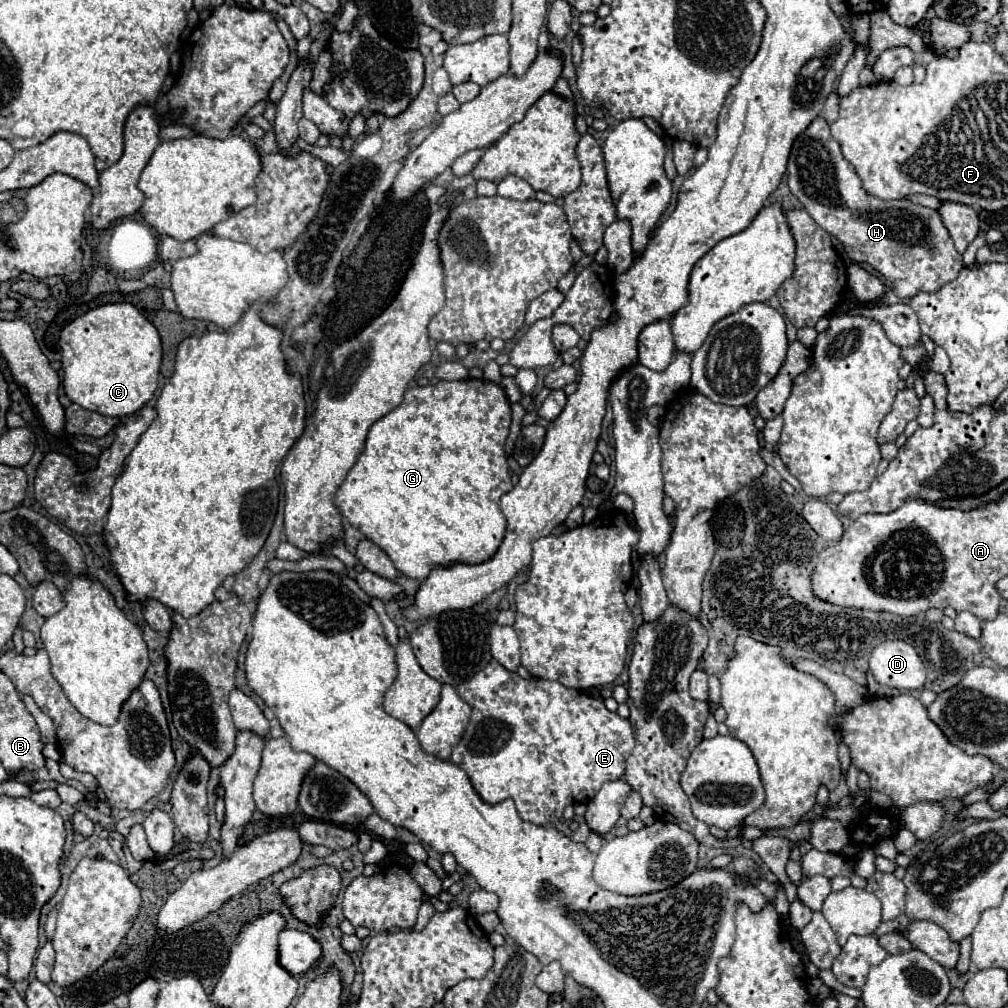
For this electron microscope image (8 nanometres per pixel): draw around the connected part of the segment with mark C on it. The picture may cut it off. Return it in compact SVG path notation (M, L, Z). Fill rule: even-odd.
M127 302L105 304L89 310L87 314L69 322L61 336L61 362L63 362L63 388L71 402L81 408L105 414L105 416L129 416L149 402L157 390L159 366L161 366L161 338L157 328L133 306Z

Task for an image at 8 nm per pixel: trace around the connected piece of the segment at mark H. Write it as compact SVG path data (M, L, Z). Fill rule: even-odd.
M815 118L809 124L809 128L797 136L791 156L789 156L787 172L789 172L789 190L793 192L793 196L799 198L799 202L805 206L809 216L823 230L827 230L831 236L843 242L845 252L853 262L867 262L877 272L881 272L893 284L893 292L899 298L913 298L919 292L937 292L941 286L955 280L959 270L963 268L963 258L955 250L953 240L947 228L943 226L939 212L917 206L907 200L885 202L885 200L871 196L863 188L855 168L843 158L841 148L837 140L831 136L829 124L823 118Z

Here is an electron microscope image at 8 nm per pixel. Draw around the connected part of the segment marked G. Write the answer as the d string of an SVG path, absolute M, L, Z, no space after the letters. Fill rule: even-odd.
M467 378L467 380L459 380L459 382L437 382L435 386L427 384L427 386L415 386L415 388L407 388L405 390L405 400L391 410L389 414L381 416L367 434L365 440L365 448L361 452L361 456L357 458L355 466L351 468L351 472L347 474L345 482L339 486L339 490L335 492L335 506L339 508L339 512L349 520L351 526L355 526L361 534L365 534L365 538L369 538L371 542L375 542L395 564L395 568L409 576L409 578L417 578L417 580L425 580L429 576L429 570L433 568L433 564L453 564L453 562L465 562L465 564L477 564L477 562L485 562L487 558L491 558L503 536L505 536L505 516L501 512L499 506L499 498L509 492L513 488L511 484L511 476L509 476L509 464L507 464L507 456L505 456L505 438L509 436L509 424L511 424L511 408L509 408L509 400L503 392L503 388L495 382L489 380L479 380L479 378Z

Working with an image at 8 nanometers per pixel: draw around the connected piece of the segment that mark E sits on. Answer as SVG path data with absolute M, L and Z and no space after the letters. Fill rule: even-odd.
M491 660L469 682L459 684L457 694L469 702L471 718L461 742L453 748L451 762L467 772L473 788L485 802L497 804L513 798L519 816L539 826L561 820L567 804L589 802L605 782L621 778L625 760L635 746L629 720L619 718L617 712L609 712L603 700L559 682L547 682L545 678L521 678L497 660Z

